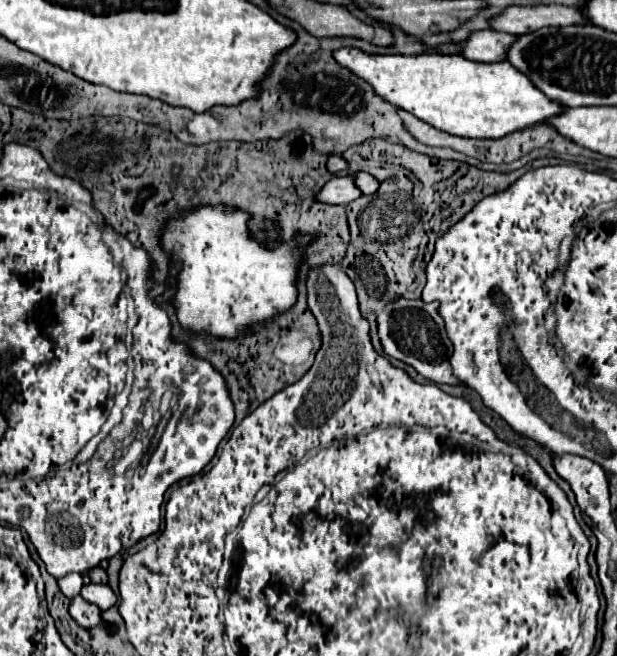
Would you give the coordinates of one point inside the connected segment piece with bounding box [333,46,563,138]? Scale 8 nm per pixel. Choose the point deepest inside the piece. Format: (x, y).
(471, 99)

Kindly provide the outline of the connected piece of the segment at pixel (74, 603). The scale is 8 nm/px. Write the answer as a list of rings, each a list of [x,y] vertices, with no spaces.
[[[75,596],[71,600],[69,614],[83,628],[95,628],[95,626],[101,626],[105,622],[103,616],[101,616],[101,608],[91,604],[91,602],[87,602],[87,600],[83,600],[81,596]]]

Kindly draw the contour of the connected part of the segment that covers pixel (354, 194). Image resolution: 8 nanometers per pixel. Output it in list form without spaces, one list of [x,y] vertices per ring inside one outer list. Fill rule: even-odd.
[[[347,174],[347,176],[333,176],[327,186],[323,186],[323,190],[319,192],[319,198],[323,198],[323,202],[331,202],[331,204],[349,204],[353,200],[357,200],[361,196],[361,190],[355,184],[355,176]]]

